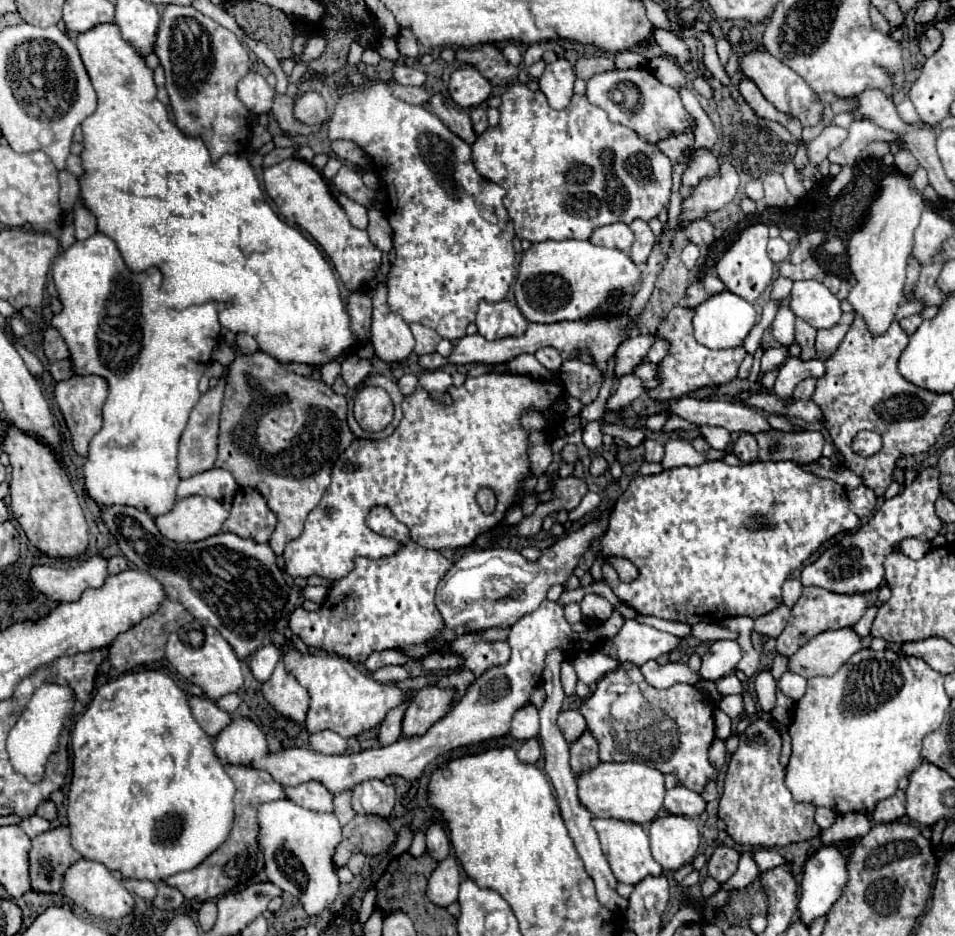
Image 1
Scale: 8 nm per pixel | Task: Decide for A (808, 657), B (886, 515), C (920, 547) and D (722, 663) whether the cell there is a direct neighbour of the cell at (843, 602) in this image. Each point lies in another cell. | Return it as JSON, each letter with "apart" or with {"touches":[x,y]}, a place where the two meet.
{"A":{"touches":[818,634]},"B":{"touches":[835,592]},"C":"apart","D":"apart"}

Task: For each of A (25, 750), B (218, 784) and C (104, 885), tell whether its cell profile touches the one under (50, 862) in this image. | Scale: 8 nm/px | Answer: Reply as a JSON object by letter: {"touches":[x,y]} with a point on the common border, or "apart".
{"A":"apart","B":{"touches":[71,843]},"C":{"touches":[65,873]}}

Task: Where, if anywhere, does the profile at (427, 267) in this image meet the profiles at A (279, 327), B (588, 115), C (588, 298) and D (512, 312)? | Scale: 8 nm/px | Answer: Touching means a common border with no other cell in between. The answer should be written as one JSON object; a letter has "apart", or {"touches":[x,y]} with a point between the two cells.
{"A":"apart","B":{"touches":[499,186]},"C":{"touches":[516,274]},"D":{"touches":[486,301]}}

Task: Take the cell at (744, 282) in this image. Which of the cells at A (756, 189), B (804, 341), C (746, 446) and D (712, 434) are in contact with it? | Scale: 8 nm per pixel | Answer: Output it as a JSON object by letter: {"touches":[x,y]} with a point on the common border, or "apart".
{"A":"apart","B":"apart","C":"apart","D":"apart"}

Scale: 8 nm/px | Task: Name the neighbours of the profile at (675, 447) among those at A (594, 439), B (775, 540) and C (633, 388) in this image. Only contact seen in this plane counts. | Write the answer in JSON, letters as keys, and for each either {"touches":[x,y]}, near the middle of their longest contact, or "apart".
{"A":"apart","B":{"touches":[695,465]},"C":"apart"}

